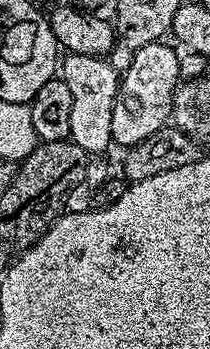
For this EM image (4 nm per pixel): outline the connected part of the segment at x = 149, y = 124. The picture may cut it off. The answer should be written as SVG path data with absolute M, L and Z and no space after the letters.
M166 41L144 45L136 53L132 65L121 72L118 96L112 113L114 143L129 149L140 141L152 137L161 127L167 126L174 106L174 93L178 90L179 52L174 52Z

